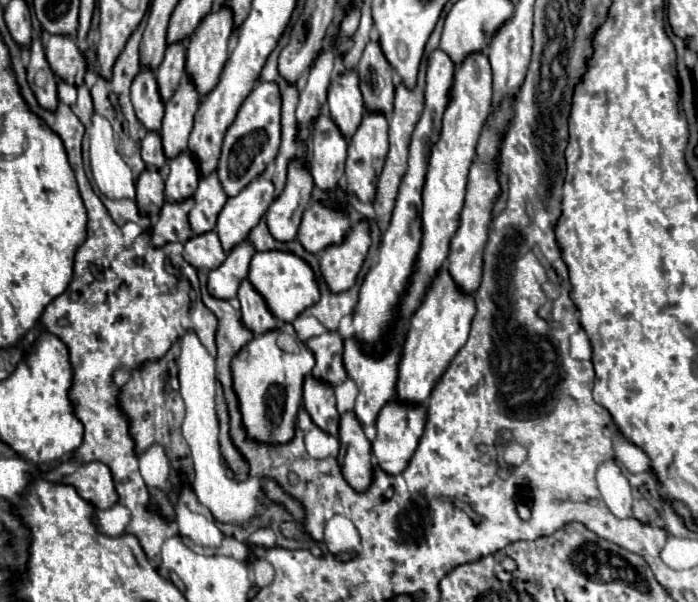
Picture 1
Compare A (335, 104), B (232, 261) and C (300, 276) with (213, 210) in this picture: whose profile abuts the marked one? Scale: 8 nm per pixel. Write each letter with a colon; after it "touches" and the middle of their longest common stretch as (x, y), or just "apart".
A: apart
B: apart
C: apart

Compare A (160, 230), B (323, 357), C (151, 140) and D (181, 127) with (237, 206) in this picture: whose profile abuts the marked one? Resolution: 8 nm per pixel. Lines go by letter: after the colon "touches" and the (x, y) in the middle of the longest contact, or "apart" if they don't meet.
A: apart
B: apart
C: apart
D: apart

